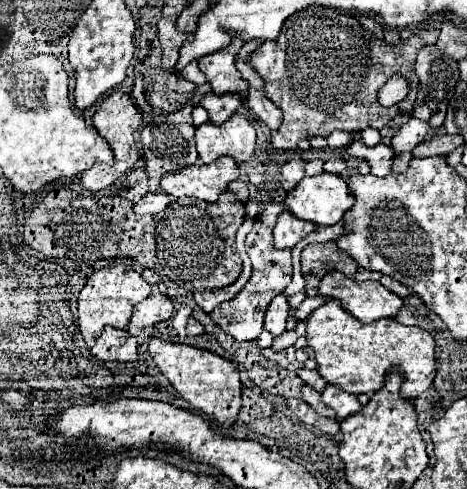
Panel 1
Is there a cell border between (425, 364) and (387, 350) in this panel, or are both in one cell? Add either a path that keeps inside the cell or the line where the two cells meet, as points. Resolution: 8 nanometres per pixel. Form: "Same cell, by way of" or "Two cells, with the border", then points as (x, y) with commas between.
Same cell, by way of (407, 358)

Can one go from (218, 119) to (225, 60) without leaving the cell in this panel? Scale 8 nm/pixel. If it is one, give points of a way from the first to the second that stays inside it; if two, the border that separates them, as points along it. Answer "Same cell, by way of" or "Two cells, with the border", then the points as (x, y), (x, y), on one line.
Two cells, with the border (212, 92), (215, 93), (215, 95), (234, 93), (240, 95), (240, 98), (242, 98), (244, 102)

